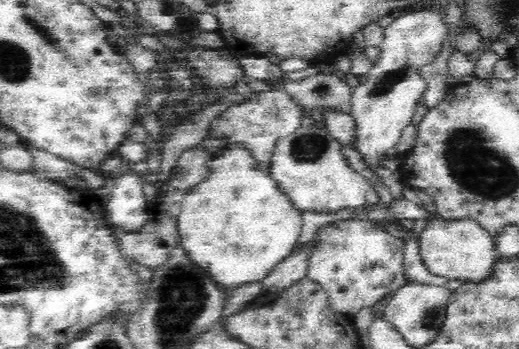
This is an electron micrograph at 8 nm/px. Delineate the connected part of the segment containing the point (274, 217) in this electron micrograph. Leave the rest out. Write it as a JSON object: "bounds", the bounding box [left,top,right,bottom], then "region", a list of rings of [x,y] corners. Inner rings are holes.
{"bounds":[177,147,303,291],"region":[[[241,147],[224,151],[218,159],[212,159],[208,164],[212,175],[205,183],[193,188],[181,204],[177,219],[179,245],[190,264],[205,272],[221,289],[234,291],[246,283],[262,281],[284,259],[295,253],[301,235],[303,211],[294,207],[290,199],[279,191],[268,171],[255,169],[255,161],[249,157],[249,151]]]}

